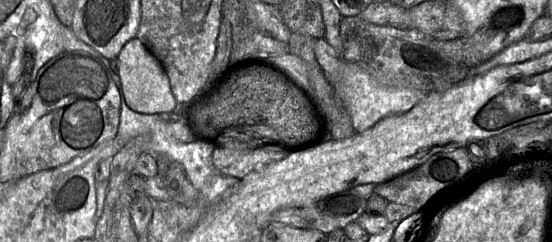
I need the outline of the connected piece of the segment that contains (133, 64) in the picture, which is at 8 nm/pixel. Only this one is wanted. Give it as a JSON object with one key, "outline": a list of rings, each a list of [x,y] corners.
{"outline":[[[137,38],[122,47],[119,55],[119,77],[127,106],[138,113],[170,115],[178,106],[171,91],[169,78],[160,62]]]}

